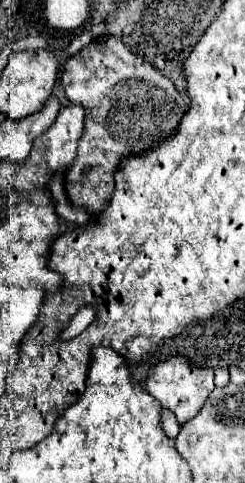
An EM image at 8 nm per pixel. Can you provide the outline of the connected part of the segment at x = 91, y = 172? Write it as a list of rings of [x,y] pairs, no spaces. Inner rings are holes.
[[[99,37],[89,45],[85,45],[77,55],[69,57],[65,61],[59,81],[67,99],[71,103],[81,103],[87,109],[85,133],[79,139],[77,157],[69,167],[69,171],[65,173],[65,183],[67,183],[65,193],[75,209],[81,207],[89,215],[97,215],[103,211],[113,193],[113,173],[117,161],[121,161],[125,155],[143,153],[153,145],[161,143],[165,137],[169,137],[177,129],[177,123],[183,117],[183,95],[175,89],[171,79],[163,77],[151,63],[147,63],[141,55],[125,47],[117,37]]]

